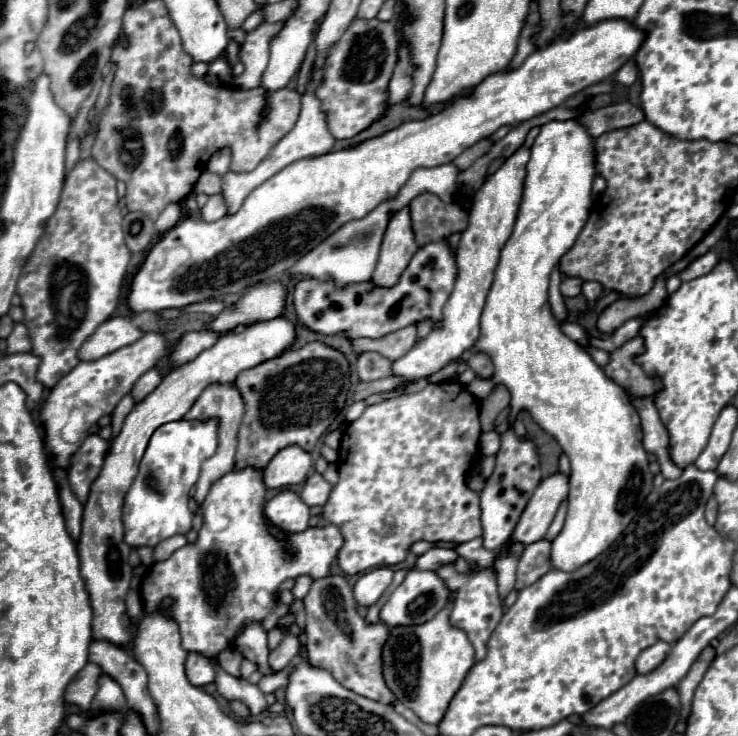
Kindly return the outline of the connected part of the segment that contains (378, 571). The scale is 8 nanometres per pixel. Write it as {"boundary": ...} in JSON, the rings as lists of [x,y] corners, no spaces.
{"boundary":[[[380,566],[380,568],[374,568],[370,572],[364,572],[354,586],[354,598],[356,598],[358,606],[376,604],[376,600],[390,586],[392,576],[394,576],[394,570],[388,566]]]}

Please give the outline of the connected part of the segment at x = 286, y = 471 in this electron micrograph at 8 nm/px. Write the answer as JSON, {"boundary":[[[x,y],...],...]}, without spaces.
{"boundary":[[[300,446],[282,448],[264,470],[266,488],[292,486],[306,480],[312,468],[312,454]]]}

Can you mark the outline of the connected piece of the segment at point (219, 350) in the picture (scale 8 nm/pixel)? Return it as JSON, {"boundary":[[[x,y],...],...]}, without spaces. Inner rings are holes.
{"boundary":[[[274,318],[268,322],[254,324],[246,328],[242,334],[222,336],[214,346],[200,352],[194,360],[172,368],[162,382],[124,418],[122,430],[118,436],[110,440],[108,454],[104,458],[102,470],[98,478],[90,486],[88,500],[84,504],[82,514],[82,534],[78,538],[78,554],[80,554],[80,574],[86,580],[86,590],[90,594],[94,620],[92,620],[92,640],[106,640],[114,646],[128,646],[134,638],[134,626],[126,614],[126,594],[132,578],[132,566],[128,562],[130,546],[124,542],[122,528],[122,502],[124,494],[132,486],[136,476],[136,468],[144,448],[148,444],[148,436],[168,420],[180,420],[202,394],[208,384],[214,382],[232,382],[242,370],[248,370],[264,360],[270,360],[290,348],[294,340],[294,326],[284,318]]]}

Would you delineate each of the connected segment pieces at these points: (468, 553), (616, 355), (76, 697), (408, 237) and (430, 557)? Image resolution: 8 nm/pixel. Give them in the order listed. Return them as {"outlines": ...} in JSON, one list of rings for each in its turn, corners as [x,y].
{"outlines":[[[[474,538],[470,542],[462,542],[454,548],[458,556],[462,556],[466,562],[478,564],[478,568],[490,568],[494,562],[494,552],[488,552],[482,546],[482,538]]],[[[640,336],[628,340],[624,346],[612,352],[612,358],[608,366],[604,368],[606,376],[616,380],[622,388],[626,388],[634,396],[652,396],[662,384],[660,380],[648,378],[638,364],[634,364],[634,356],[642,352],[642,340]]],[[[86,664],[76,676],[74,680],[68,684],[66,692],[64,692],[64,702],[68,704],[76,704],[82,710],[90,710],[92,698],[98,690],[98,676],[100,676],[102,668],[98,664]]],[[[410,206],[392,212],[376,270],[372,274],[372,282],[380,286],[396,284],[400,272],[408,266],[408,260],[418,250],[412,220],[410,220]]],[[[430,548],[428,552],[420,554],[416,558],[416,568],[418,570],[436,570],[442,564],[452,564],[456,562],[456,552],[450,548]]]]}

